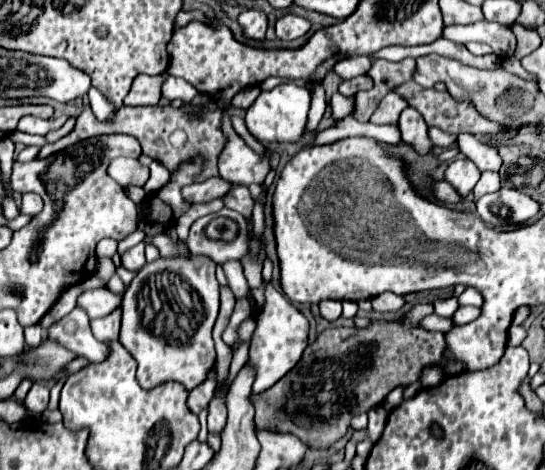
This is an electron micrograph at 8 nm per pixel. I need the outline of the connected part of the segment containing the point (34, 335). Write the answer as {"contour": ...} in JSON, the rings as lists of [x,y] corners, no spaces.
{"contour":[[[32,325],[24,329],[24,341],[28,347],[38,347],[44,339],[44,327],[42,325]]]}

